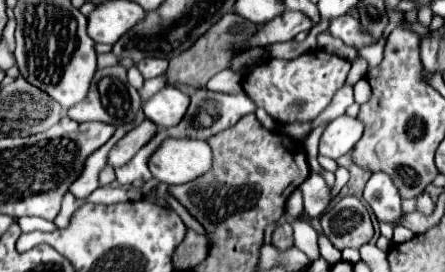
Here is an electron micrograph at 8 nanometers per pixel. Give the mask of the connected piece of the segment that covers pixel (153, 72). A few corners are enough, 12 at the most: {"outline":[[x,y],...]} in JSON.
{"outline":[[165,58],[137,62],[145,80],[161,76],[167,70]]}

